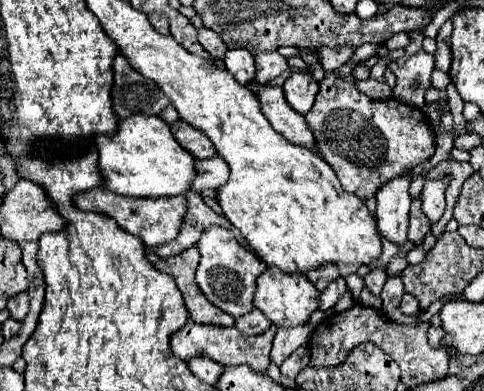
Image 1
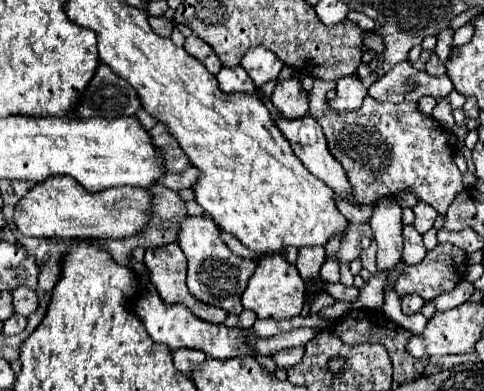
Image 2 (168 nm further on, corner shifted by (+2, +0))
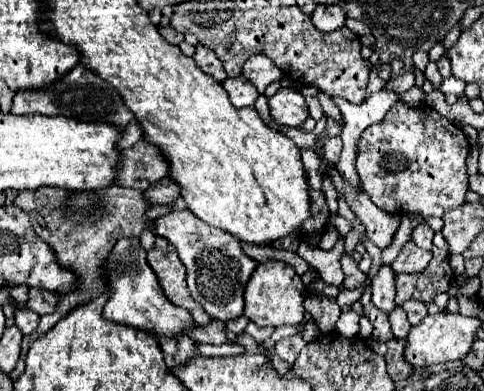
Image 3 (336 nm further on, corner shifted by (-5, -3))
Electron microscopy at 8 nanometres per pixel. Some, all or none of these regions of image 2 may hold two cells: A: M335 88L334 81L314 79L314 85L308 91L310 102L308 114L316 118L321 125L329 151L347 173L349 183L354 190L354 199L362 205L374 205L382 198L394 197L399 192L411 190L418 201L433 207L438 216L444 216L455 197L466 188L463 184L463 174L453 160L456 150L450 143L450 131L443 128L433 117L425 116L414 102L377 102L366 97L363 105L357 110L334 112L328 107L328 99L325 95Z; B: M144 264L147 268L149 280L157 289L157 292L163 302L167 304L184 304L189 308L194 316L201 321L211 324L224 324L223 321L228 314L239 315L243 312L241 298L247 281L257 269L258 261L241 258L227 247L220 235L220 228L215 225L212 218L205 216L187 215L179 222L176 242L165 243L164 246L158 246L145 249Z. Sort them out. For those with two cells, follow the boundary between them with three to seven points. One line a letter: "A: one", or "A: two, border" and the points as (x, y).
A: one
B: two, border (176, 241), (185, 259), (185, 284), (188, 290), (198, 300), (221, 307), (228, 313)

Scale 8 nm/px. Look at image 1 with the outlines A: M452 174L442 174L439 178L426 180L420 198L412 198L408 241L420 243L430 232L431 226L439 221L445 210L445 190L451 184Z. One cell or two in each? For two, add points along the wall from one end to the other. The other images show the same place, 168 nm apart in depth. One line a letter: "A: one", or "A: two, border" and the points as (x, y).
A: two, border (420, 196), (422, 211), (432, 224)

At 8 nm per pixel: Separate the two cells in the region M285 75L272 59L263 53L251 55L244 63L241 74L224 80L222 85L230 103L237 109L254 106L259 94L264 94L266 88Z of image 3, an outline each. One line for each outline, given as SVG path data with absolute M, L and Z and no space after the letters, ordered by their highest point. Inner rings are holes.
M263 53L251 55L242 67L241 75L251 81L257 89L257 93L264 94L266 88L275 81L279 81L284 74L272 59Z
M241 74L237 77L225 79L222 85L226 92L228 92L230 103L237 109L254 106L256 98L259 97L259 93L257 93L253 83Z

